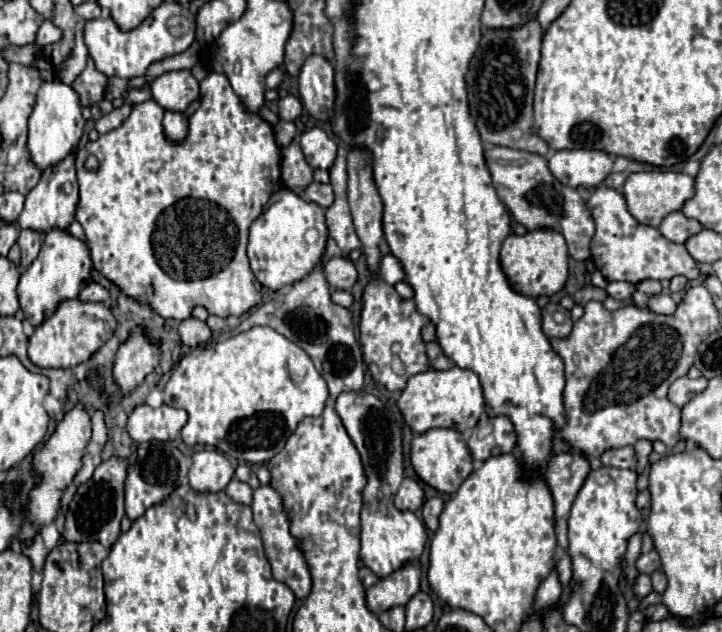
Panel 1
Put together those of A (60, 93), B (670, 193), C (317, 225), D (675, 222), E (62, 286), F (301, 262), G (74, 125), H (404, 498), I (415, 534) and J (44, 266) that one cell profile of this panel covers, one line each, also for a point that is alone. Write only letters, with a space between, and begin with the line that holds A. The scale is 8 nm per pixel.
A G
B
C F
D
E J
H
I

